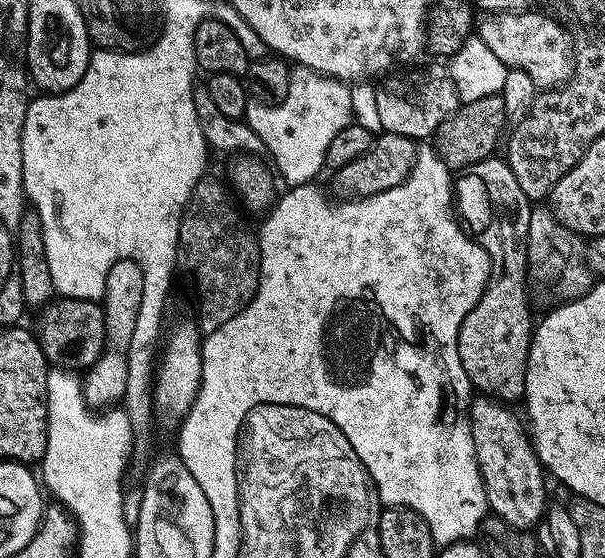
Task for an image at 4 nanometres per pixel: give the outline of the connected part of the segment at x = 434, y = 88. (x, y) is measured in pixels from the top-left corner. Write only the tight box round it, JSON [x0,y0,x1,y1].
[376,62,460,140]

